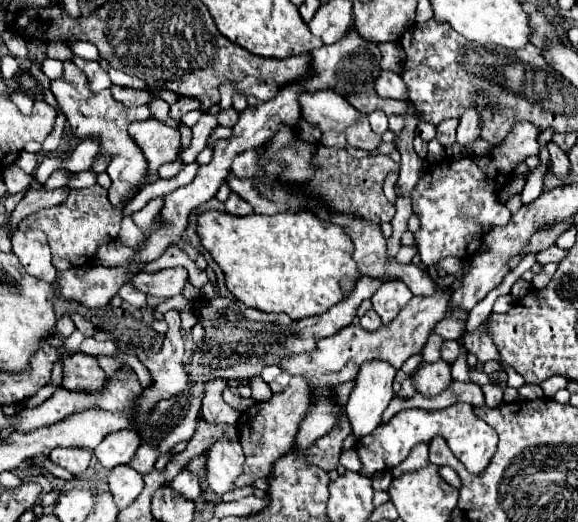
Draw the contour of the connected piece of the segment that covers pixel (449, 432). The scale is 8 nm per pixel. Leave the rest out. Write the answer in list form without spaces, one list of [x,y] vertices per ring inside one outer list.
[[[454,404],[444,410],[402,410],[398,412],[388,424],[382,424],[376,428],[370,436],[364,436],[356,450],[362,460],[362,474],[372,476],[374,472],[380,472],[384,468],[396,468],[402,460],[408,458],[410,450],[420,442],[430,442],[434,436],[444,436],[454,452],[454,456],[466,466],[470,474],[482,474],[498,444],[498,434],[494,428],[490,428],[484,420],[474,416],[474,410],[470,404]]]

